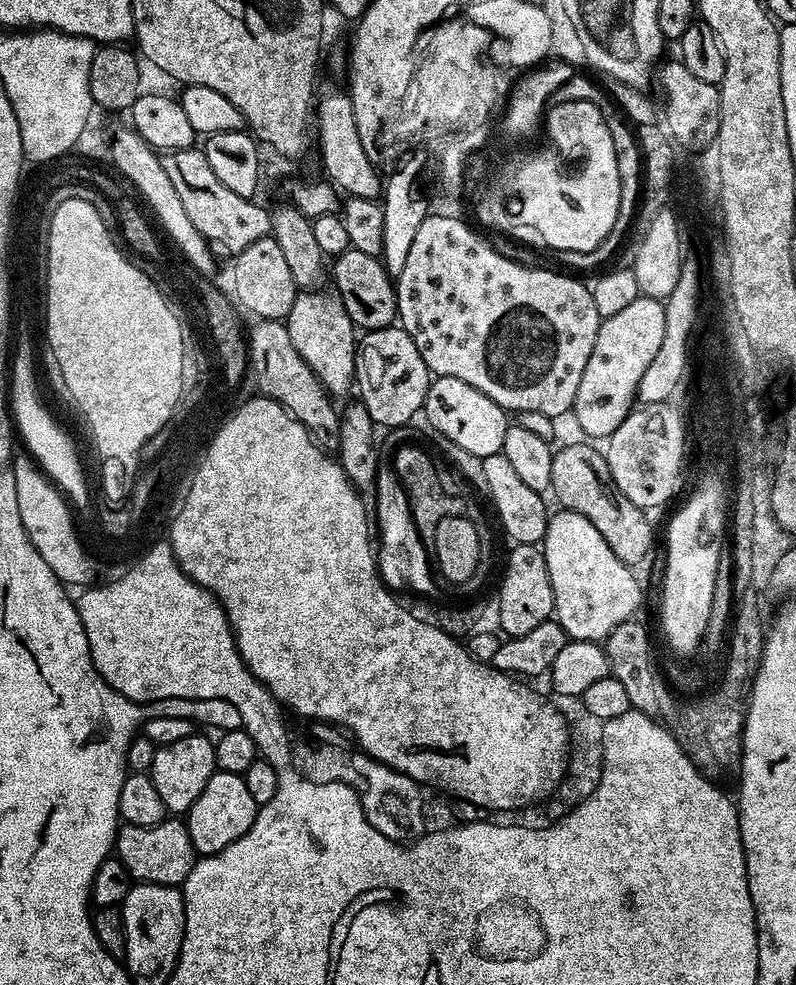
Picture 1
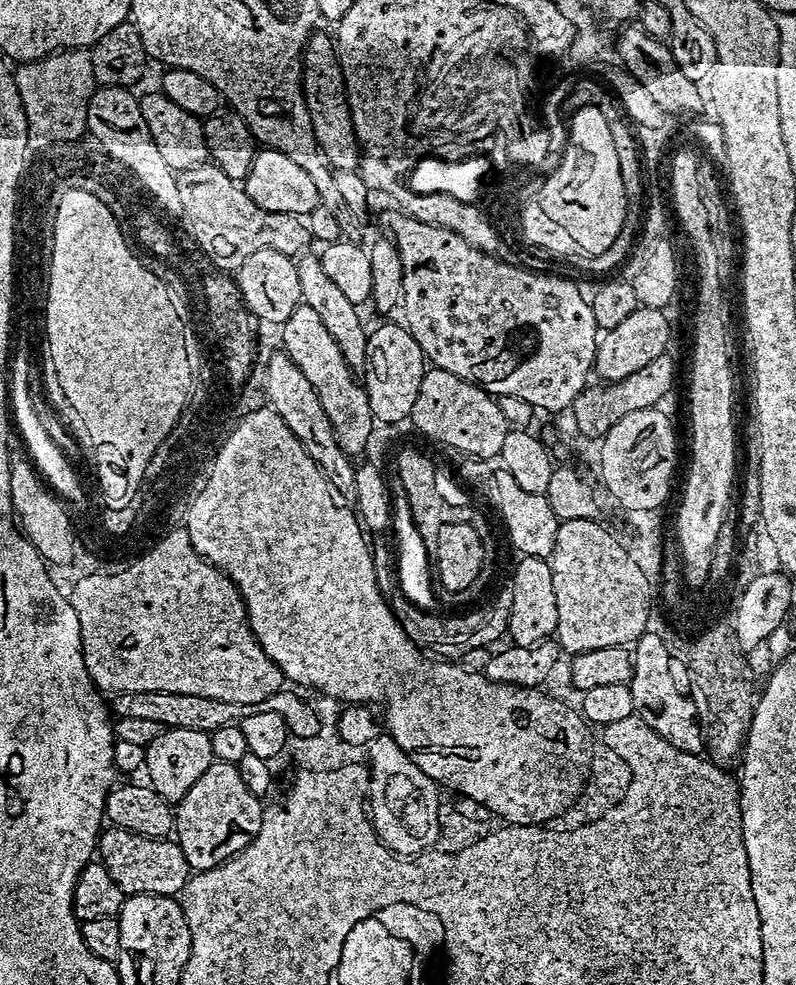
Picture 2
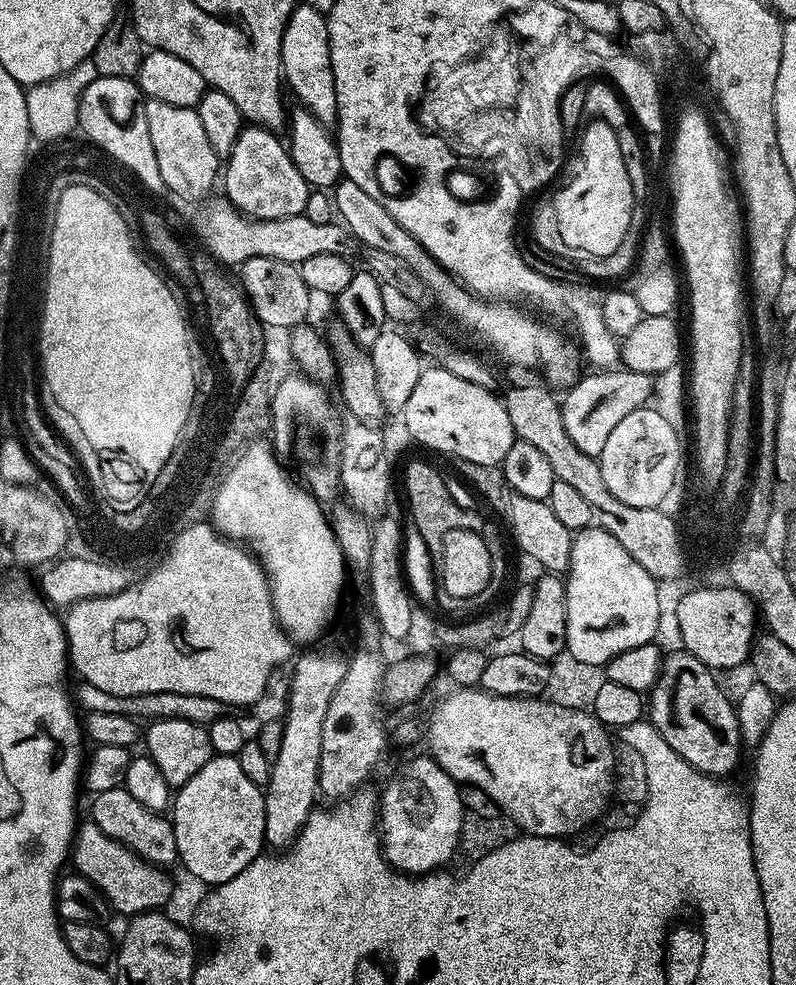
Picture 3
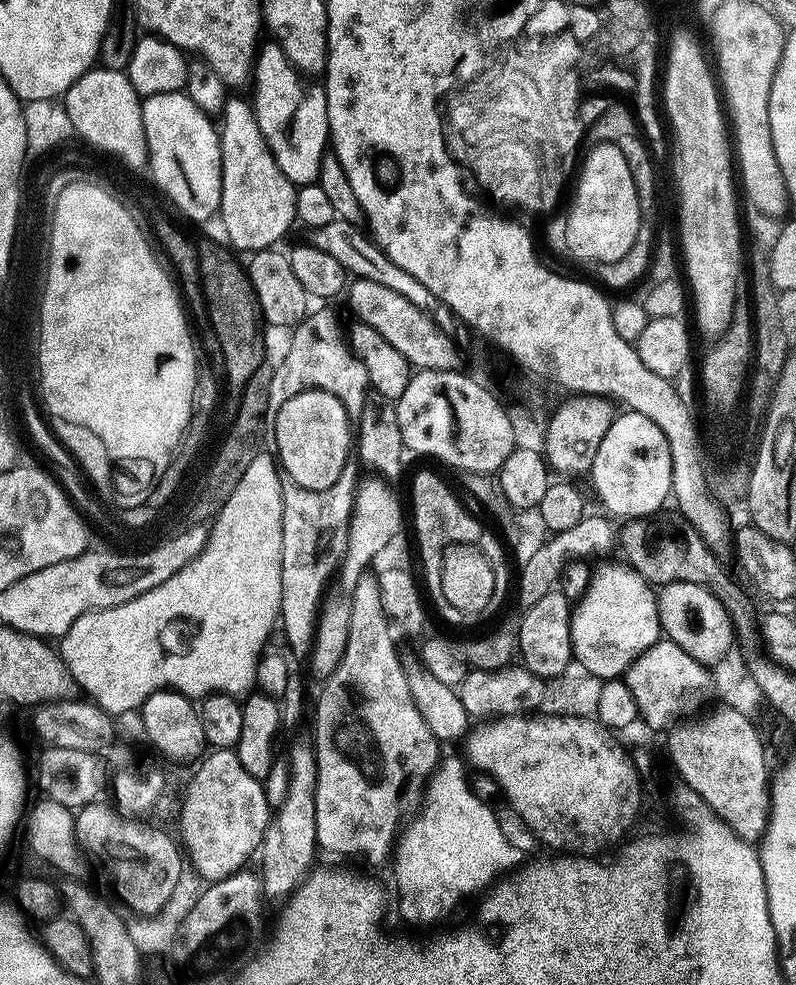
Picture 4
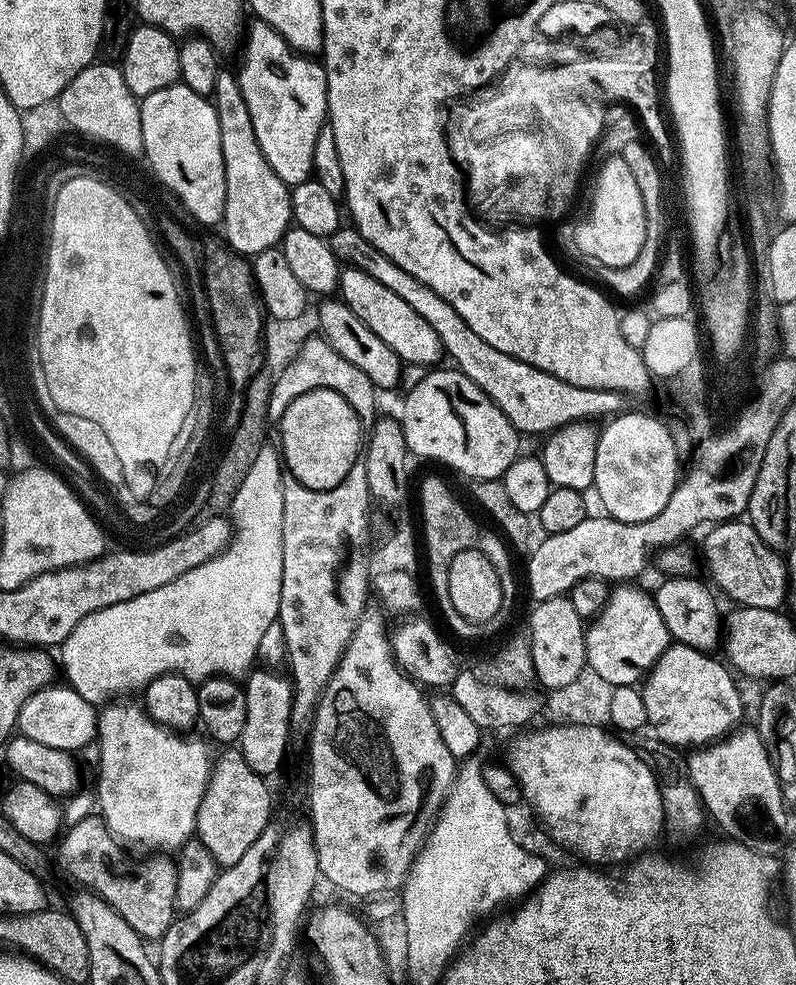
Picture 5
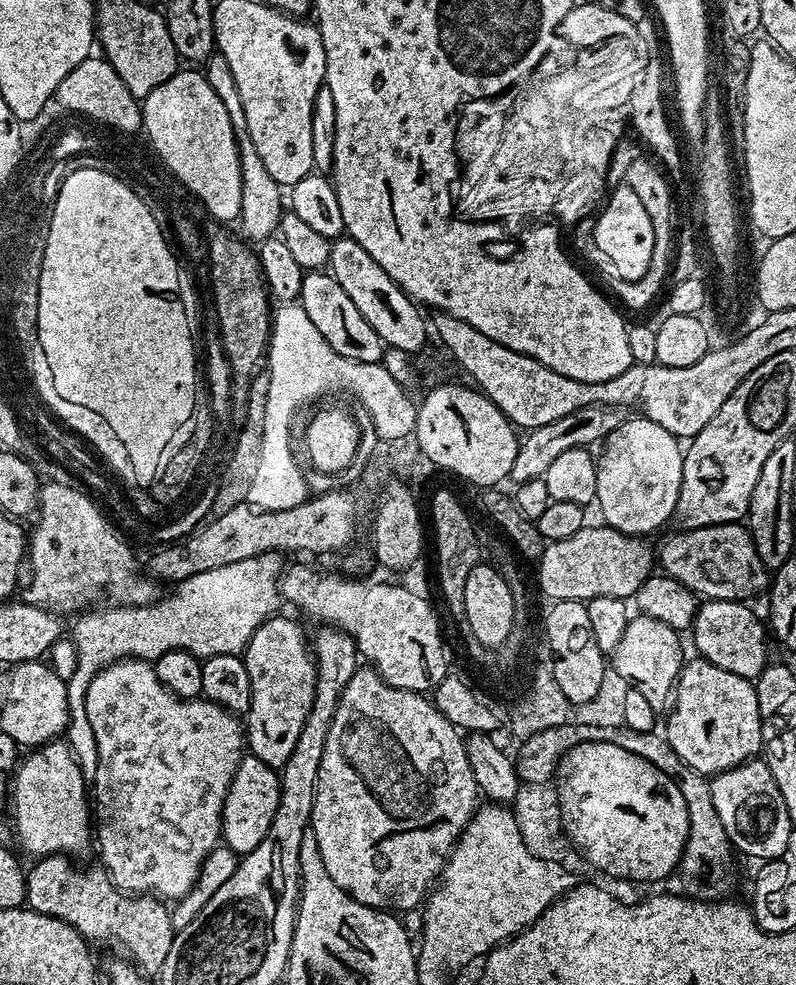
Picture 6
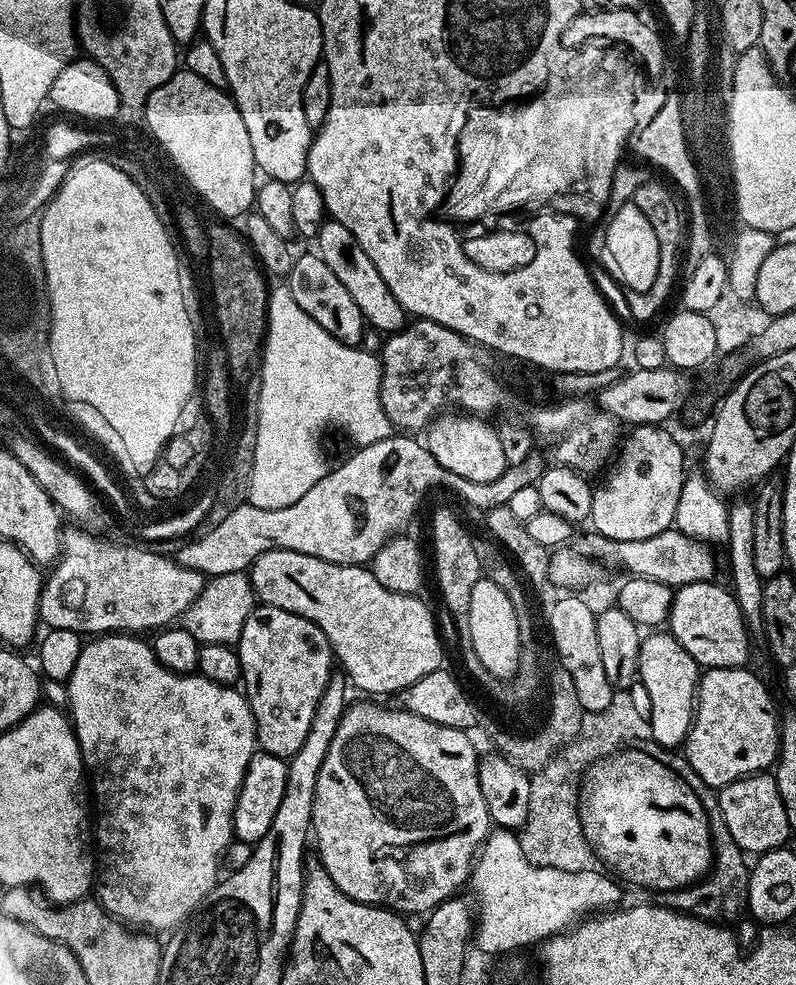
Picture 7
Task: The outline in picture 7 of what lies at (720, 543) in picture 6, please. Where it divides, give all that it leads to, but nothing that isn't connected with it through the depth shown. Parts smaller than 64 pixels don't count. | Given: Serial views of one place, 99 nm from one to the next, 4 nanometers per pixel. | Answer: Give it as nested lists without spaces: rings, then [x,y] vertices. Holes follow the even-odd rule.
[[[669,530],[662,534],[654,534],[654,538],[638,538],[633,544],[620,540],[620,548],[616,548],[616,560],[621,560],[622,569],[629,577],[648,578],[650,582],[660,582],[673,590],[687,584],[702,584],[713,579],[716,572],[716,560],[710,549],[699,540],[690,539],[677,530]]]

